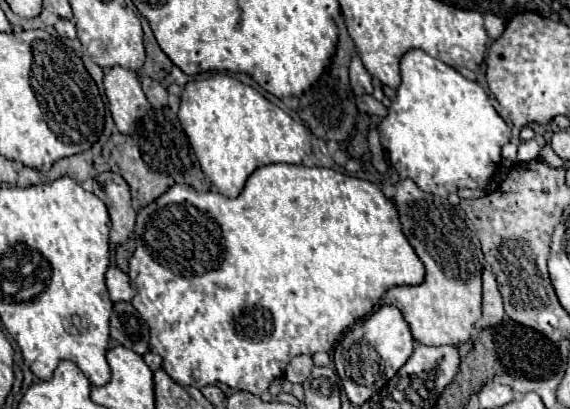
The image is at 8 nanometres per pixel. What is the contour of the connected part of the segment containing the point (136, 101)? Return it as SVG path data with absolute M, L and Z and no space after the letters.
M115 66L105 72L105 94L109 98L109 108L113 120L123 134L133 134L135 122L147 116L149 102L141 90L139 74L133 70Z

